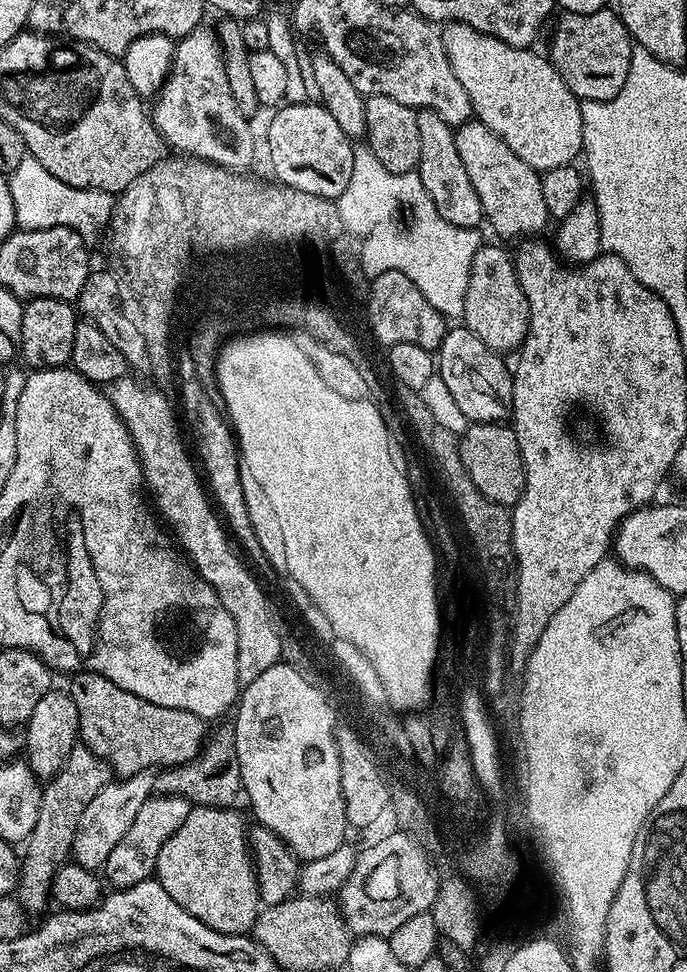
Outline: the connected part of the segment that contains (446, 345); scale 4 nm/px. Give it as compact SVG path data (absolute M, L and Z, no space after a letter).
M466 326L459 327L449 327L448 333L442 338L438 349L438 375L442 378L442 382L446 382L454 403L462 409L462 414L466 414L466 418L470 422L488 424L503 421L511 415L512 409L511 369L509 365L504 364L505 359L499 353L493 351L490 346L486 346L486 342L482 342L482 338L478 338L478 334L474 334Z

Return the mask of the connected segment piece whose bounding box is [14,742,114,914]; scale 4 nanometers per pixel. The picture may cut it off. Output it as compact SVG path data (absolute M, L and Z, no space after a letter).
M78 742L64 759L59 772L43 785L40 793L38 822L23 845L22 859L19 861L19 883L14 895L20 901L25 913L43 913L50 904L52 879L54 874L72 856L72 843L78 830L78 822L86 806L94 799L94 794L102 790L113 779L114 773L101 756L96 756L84 743Z

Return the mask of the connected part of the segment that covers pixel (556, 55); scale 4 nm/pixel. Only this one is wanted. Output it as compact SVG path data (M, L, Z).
M605 10L594 14L574 14L564 12L561 20L555 21L556 33L552 36L552 52L550 59L552 65L558 70L562 82L574 93L577 100L612 100L622 90L626 82L626 74L630 74L630 58L634 41L626 26L620 21L619 15L615 11Z

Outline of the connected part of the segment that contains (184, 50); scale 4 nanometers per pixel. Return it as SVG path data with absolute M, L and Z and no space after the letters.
M207 26L190 30L190 34L179 37L175 50L172 71L154 97L156 105L150 108L156 128L177 153L224 169L250 167L256 156L256 136L230 90L224 52L215 31Z

